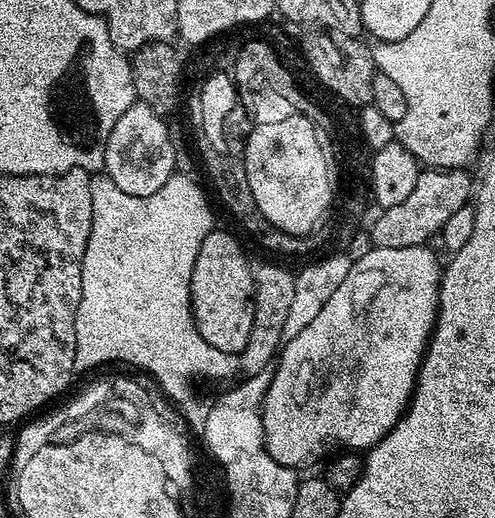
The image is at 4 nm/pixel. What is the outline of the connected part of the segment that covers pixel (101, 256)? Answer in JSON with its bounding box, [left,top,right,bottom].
[76,174,238,406]

